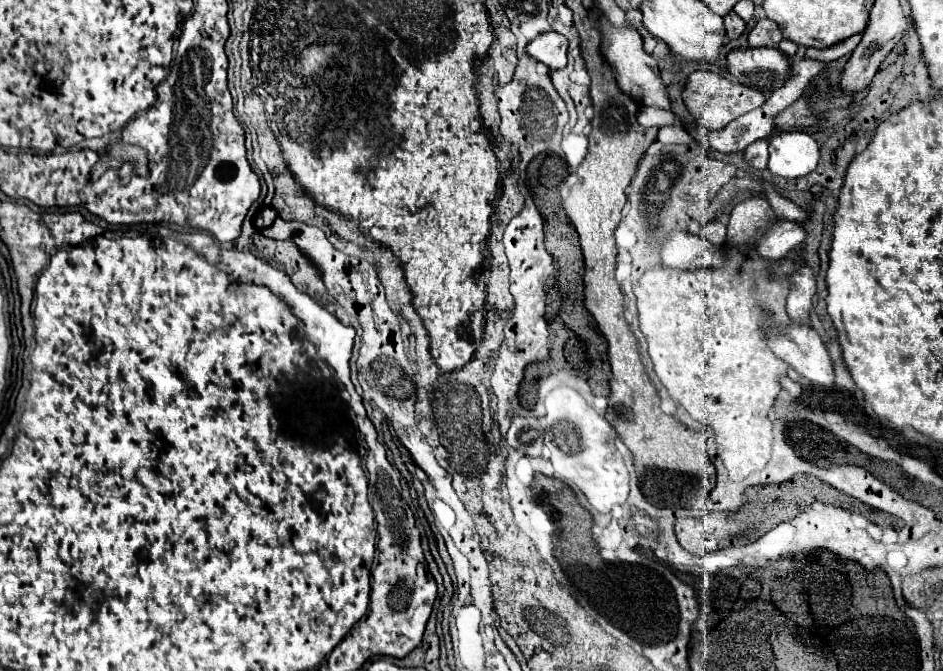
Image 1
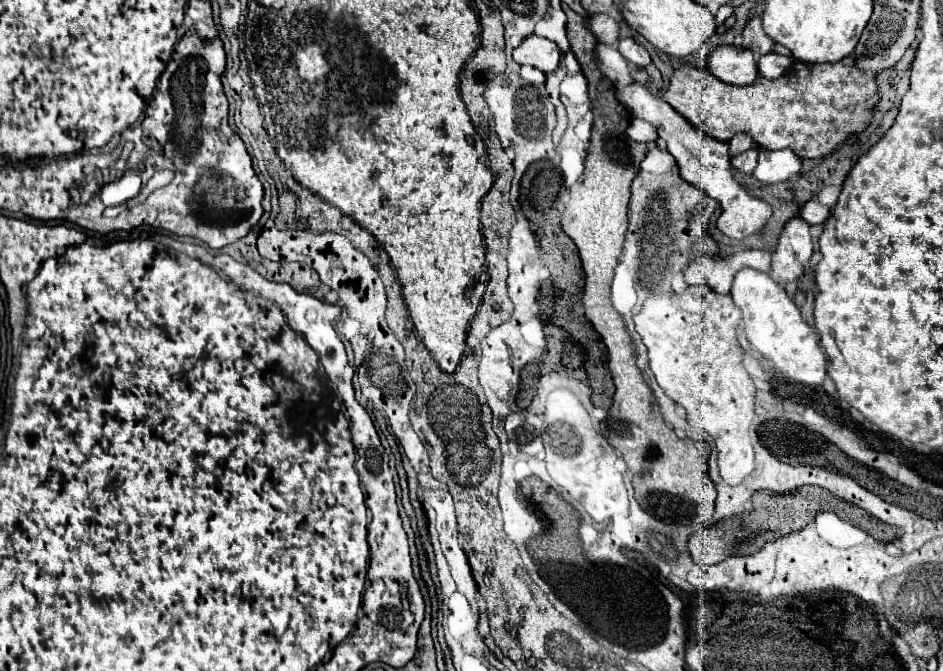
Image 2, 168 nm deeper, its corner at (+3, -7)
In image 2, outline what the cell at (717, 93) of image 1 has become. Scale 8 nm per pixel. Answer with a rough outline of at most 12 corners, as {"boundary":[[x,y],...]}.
{"boundary":[[848,56],[776,80],[676,68],[664,100],[704,134],[826,158],[874,116]]}

